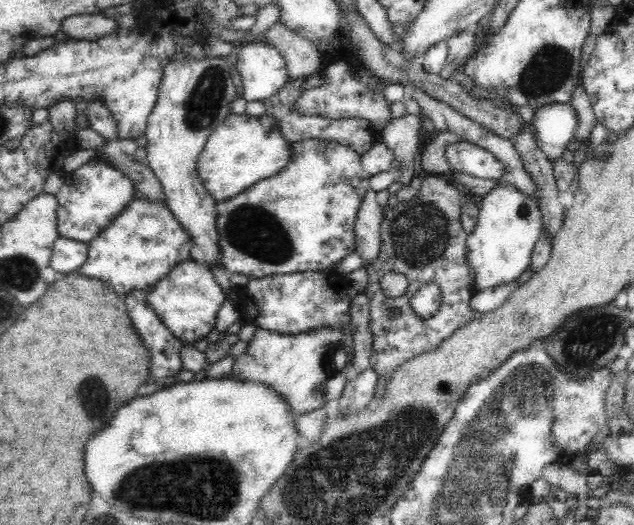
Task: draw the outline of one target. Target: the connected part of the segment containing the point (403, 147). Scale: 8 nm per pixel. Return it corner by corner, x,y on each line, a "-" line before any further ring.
422,112
396,117
388,123
377,135
386,143
386,146
395,154
400,163
400,182
410,184
417,170
419,130
421,129

